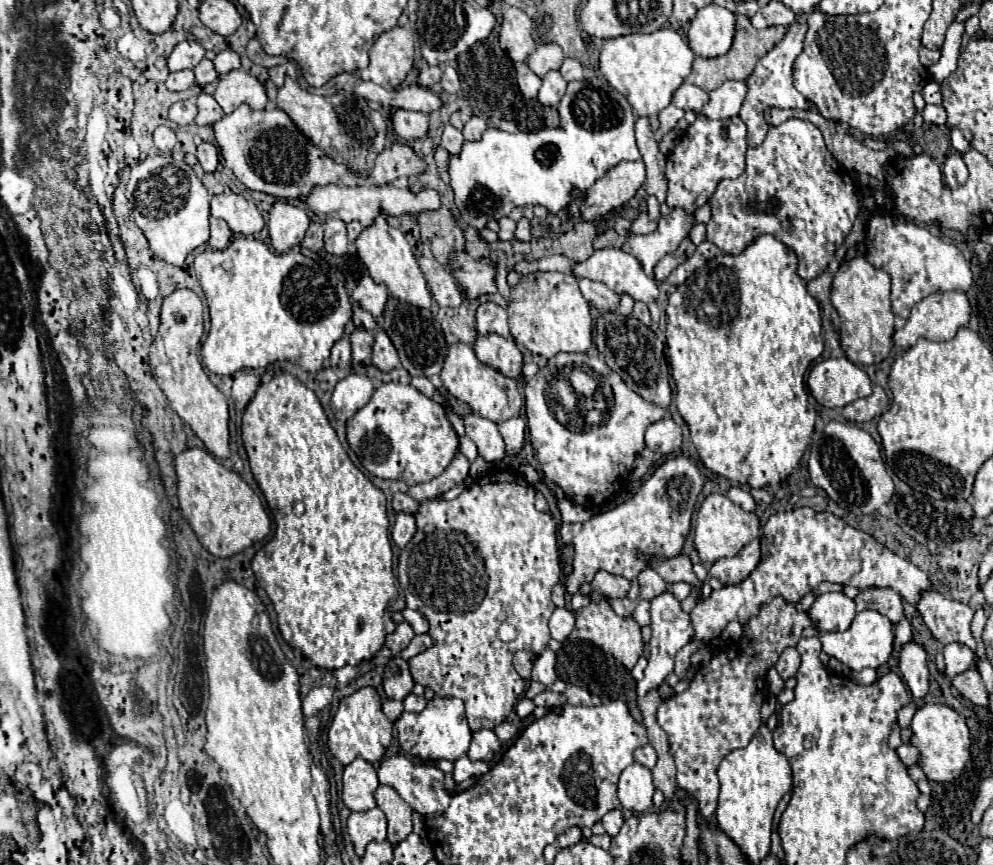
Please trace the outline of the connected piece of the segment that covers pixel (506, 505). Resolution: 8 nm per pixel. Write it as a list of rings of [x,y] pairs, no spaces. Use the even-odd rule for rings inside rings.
[[[497,472],[497,474],[485,476],[481,480],[487,480],[487,482],[475,482],[471,488],[463,490],[451,502],[441,502],[441,500],[433,498],[433,500],[427,500],[425,504],[421,504],[421,510],[417,514],[417,532],[411,538],[411,542],[401,550],[399,564],[397,564],[397,578],[399,578],[399,584],[405,592],[407,606],[411,608],[411,602],[415,602],[417,604],[415,608],[427,616],[427,620],[429,620],[429,632],[427,634],[433,638],[433,646],[427,648],[427,652],[421,652],[419,656],[413,656],[409,660],[411,676],[421,686],[431,688],[435,692],[435,696],[461,698],[465,702],[465,706],[469,708],[469,728],[475,730],[475,732],[481,730],[481,728],[493,730],[495,726],[499,726],[515,710],[515,704],[525,694],[525,680],[515,672],[511,660],[513,660],[513,654],[517,650],[537,650],[537,652],[541,652],[541,644],[537,644],[537,642],[545,642],[545,646],[547,646],[547,642],[551,640],[549,628],[547,628],[547,620],[555,610],[555,604],[551,600],[551,590],[559,582],[559,574],[561,574],[559,550],[557,550],[557,524],[555,524],[551,514],[535,510],[535,504],[533,504],[535,502],[535,488],[531,484],[527,484],[521,474],[511,474],[511,472]],[[501,622],[511,622],[517,628],[517,638],[513,642],[501,642],[497,638],[497,628],[499,628]]]

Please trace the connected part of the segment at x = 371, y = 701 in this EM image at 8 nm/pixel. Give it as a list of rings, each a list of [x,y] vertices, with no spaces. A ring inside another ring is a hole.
[[[367,686],[339,702],[339,708],[337,708],[333,722],[329,726],[329,732],[327,732],[327,746],[329,746],[331,754],[345,766],[345,764],[353,762],[355,758],[363,758],[367,762],[381,760],[391,738],[393,738],[393,724],[383,714],[381,700],[379,700],[379,694],[375,692],[375,688]]]

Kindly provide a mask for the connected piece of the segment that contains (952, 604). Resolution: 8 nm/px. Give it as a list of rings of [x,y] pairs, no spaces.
[[[927,592],[917,604],[919,614],[923,616],[933,638],[941,644],[961,642],[971,650],[977,648],[971,636],[971,620],[975,610],[963,602],[951,600],[939,592]]]

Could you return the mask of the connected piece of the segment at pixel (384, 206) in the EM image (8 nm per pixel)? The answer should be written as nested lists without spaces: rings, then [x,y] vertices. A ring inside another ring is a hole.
[[[325,184],[325,186],[315,186],[303,202],[313,210],[321,220],[329,218],[341,218],[343,222],[357,220],[363,226],[371,226],[377,214],[387,214],[387,216],[401,216],[401,214],[411,214],[417,216],[423,210],[437,210],[439,208],[439,194],[435,190],[421,190],[419,194],[413,194],[409,188],[399,190],[393,186],[351,186],[343,188],[337,184]]]

